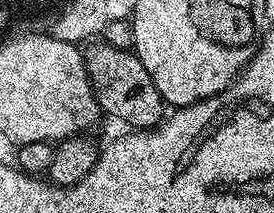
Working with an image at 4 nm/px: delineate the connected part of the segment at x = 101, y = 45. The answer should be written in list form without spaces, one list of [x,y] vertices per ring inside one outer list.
[[[103,40],[94,41],[88,49],[84,51],[87,76],[102,111],[126,122],[129,125],[126,127],[133,130],[152,130],[160,126],[167,114],[167,103],[161,99],[159,88],[155,88],[151,76],[147,76],[147,68],[143,68],[136,54],[132,50],[111,48],[111,44]]]

